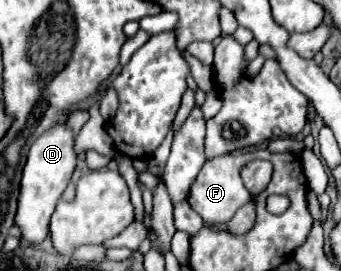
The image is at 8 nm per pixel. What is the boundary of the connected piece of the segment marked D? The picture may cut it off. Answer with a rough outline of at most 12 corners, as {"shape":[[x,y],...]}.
{"shape":[[56,123],[32,143],[16,225],[46,237],[76,169],[74,133]]}

